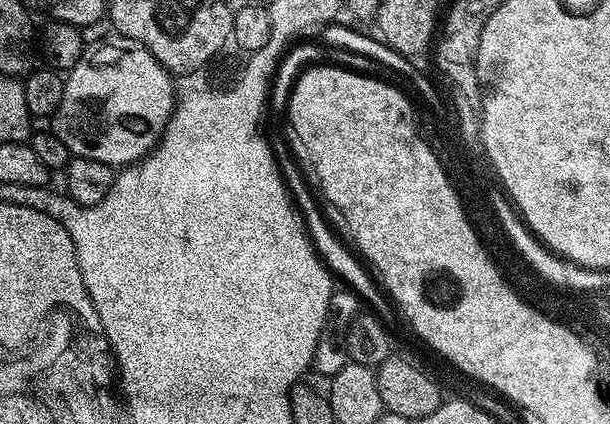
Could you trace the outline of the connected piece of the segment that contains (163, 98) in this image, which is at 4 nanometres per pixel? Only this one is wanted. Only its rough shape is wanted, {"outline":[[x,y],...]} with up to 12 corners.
{"outline":[[90,43],[52,132],[133,165],[164,135],[175,78],[140,43]]}

